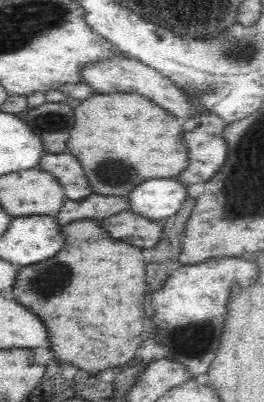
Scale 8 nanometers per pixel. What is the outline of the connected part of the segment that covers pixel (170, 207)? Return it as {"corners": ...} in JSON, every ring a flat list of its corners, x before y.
{"corners":[[156,178,134,185,126,197,134,214,161,221,176,214,187,196,186,186,180,181]]}

